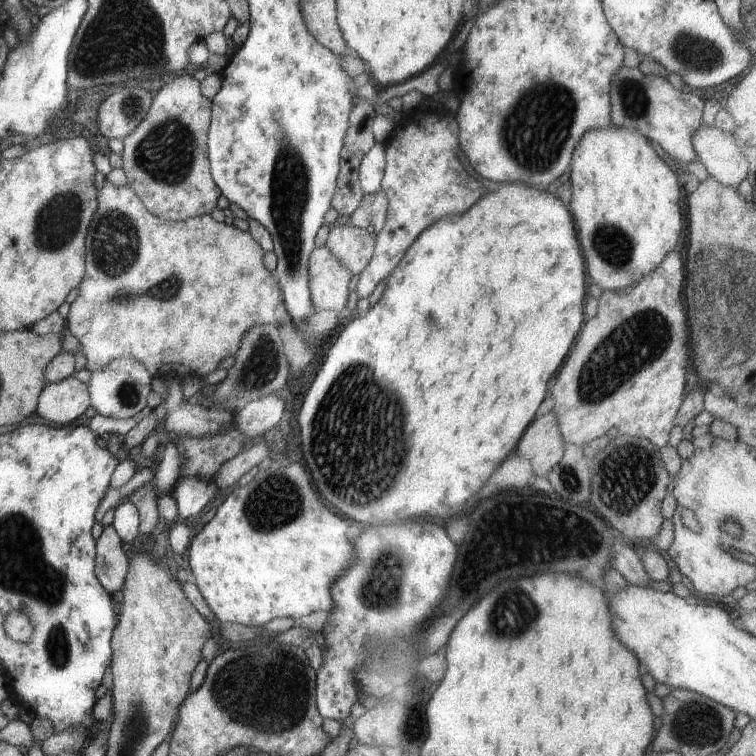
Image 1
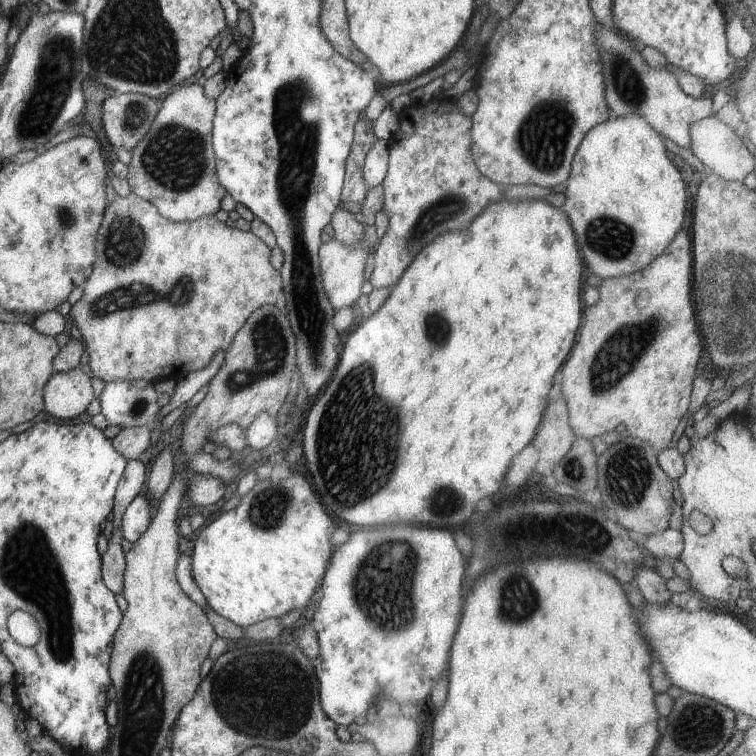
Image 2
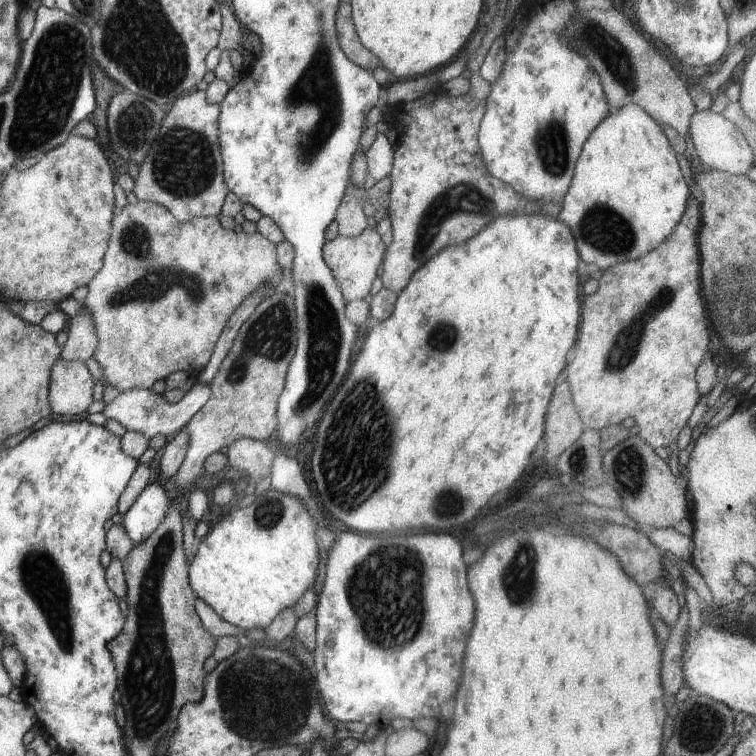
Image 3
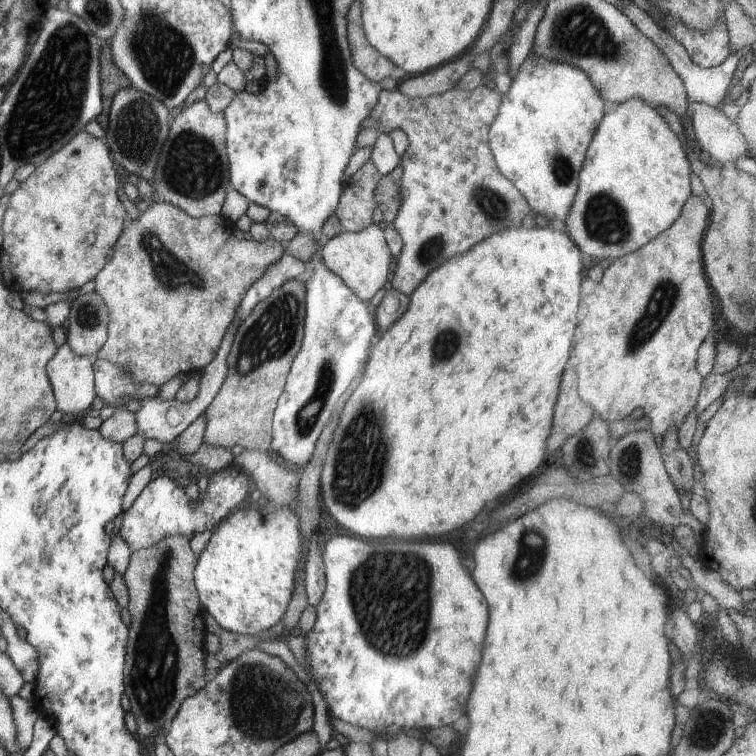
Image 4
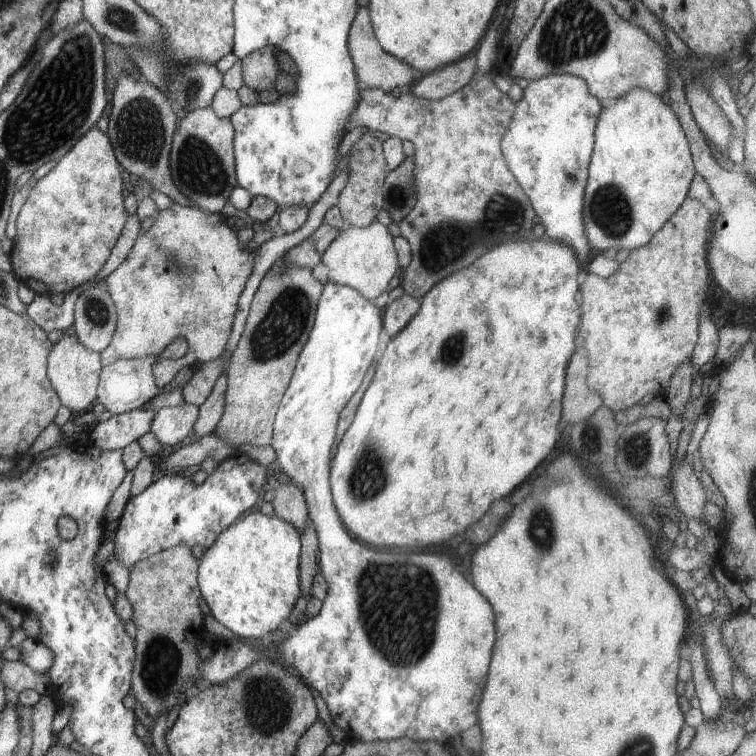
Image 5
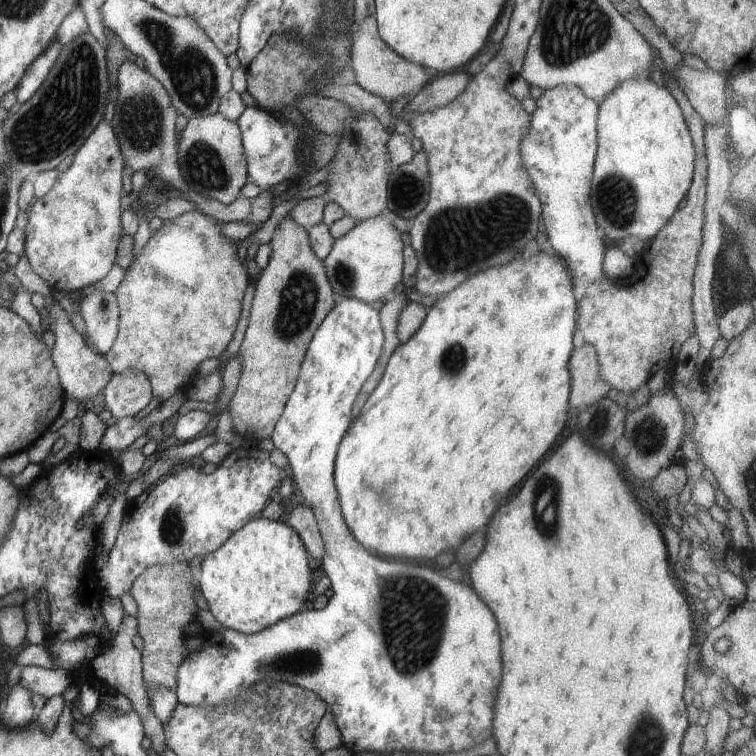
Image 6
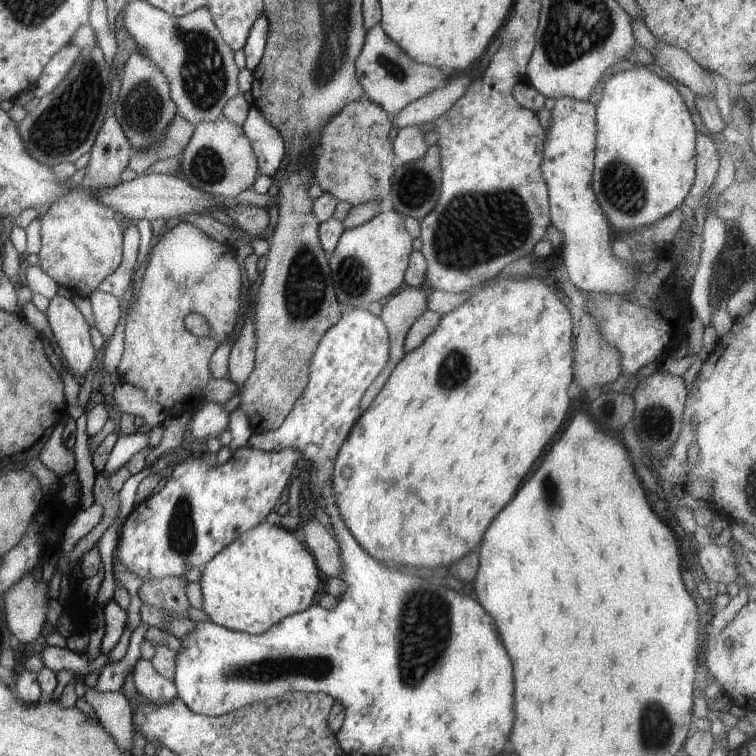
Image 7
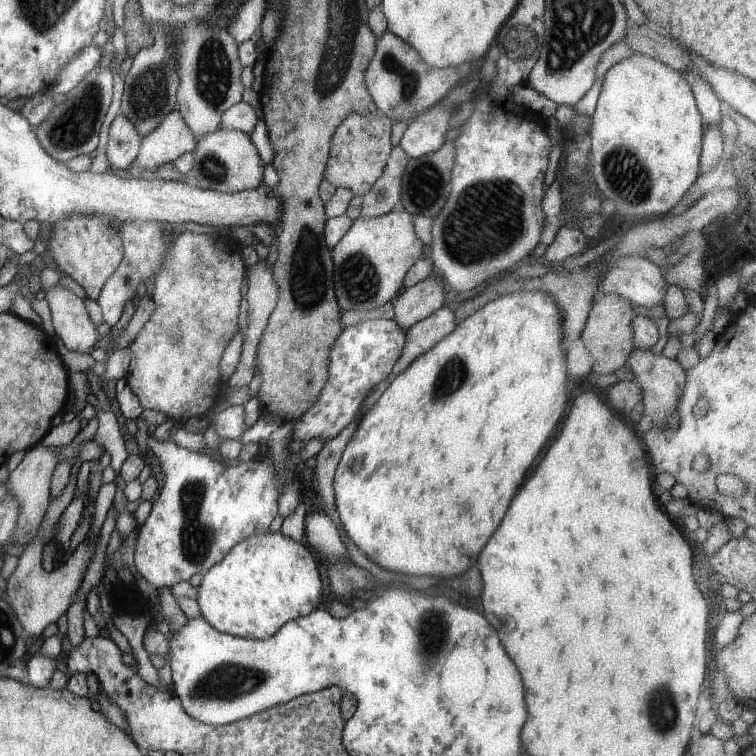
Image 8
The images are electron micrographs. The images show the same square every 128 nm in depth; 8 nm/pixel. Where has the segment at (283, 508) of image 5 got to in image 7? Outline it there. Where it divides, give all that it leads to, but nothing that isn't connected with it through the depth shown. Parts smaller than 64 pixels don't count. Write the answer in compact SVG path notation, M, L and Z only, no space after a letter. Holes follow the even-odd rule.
M311 518L302 529L305 546L311 550L316 567L325 576L338 577L342 574L340 550L330 532L315 518Z

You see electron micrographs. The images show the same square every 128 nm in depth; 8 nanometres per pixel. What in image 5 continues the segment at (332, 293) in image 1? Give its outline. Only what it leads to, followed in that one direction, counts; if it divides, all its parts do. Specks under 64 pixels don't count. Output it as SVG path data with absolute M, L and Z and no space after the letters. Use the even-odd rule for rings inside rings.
M373 219L367 226L345 226L327 245L320 262L328 268L327 280L336 285L351 287L363 298L373 301L385 291L389 280L398 268L398 258L393 246L393 237L387 227Z

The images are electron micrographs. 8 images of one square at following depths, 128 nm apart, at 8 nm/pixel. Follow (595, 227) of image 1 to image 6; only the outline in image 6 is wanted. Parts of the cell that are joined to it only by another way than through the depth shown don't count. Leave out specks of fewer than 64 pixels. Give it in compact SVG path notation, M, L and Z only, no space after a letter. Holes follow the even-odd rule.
M633 77L631 79L622 80L613 90L610 90L598 103L598 111L596 116L596 155L592 168L591 188L589 191L590 205L592 206L593 216L598 227L604 230L604 236L609 240L625 240L628 236L641 239L646 243L653 238L654 234L671 218L671 215L683 203L690 187L694 171L694 144L692 143L682 110L675 97L665 89L658 86L649 77L643 79Z

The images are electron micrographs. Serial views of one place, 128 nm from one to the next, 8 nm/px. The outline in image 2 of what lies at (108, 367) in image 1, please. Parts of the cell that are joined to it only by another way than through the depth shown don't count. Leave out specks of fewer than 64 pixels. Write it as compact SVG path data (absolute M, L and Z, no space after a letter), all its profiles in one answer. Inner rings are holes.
M142 379L107 381L98 397L100 413L109 425L117 424L121 429L141 425L151 431L160 426L156 417L161 408L156 401L157 395L153 384Z

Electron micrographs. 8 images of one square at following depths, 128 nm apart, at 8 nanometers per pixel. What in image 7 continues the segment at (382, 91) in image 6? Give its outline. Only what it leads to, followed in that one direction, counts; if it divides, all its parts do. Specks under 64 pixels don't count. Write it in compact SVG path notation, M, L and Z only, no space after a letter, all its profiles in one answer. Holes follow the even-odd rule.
M379 23L366 30L362 50L354 62L354 73L364 96L378 104L389 117L396 115L415 99L425 96L448 78L438 68L415 62L383 32Z

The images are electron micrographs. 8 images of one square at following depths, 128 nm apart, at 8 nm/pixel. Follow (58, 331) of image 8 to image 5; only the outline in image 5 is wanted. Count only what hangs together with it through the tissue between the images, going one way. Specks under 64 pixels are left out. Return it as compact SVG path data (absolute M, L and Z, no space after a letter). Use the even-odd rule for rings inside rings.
M70 331L63 332L61 338L49 351L46 358L47 378L59 397L60 404L70 411L85 410L96 399L99 373L102 369L100 353L86 349Z

